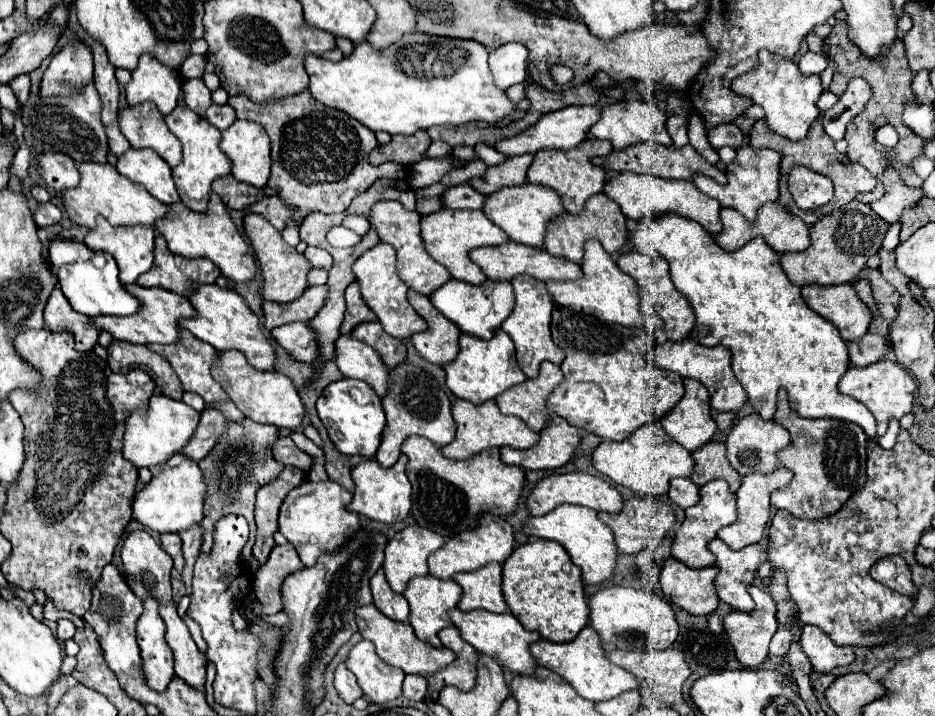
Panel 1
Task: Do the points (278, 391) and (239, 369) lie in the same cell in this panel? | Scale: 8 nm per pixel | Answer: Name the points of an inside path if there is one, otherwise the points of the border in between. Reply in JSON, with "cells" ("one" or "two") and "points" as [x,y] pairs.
{"cells":"one","points":[[256,385]]}

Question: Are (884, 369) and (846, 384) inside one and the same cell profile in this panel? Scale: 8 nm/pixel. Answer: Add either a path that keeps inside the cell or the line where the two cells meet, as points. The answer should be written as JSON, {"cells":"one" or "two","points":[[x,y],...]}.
{"cells":"one","points":[[863,375]]}

